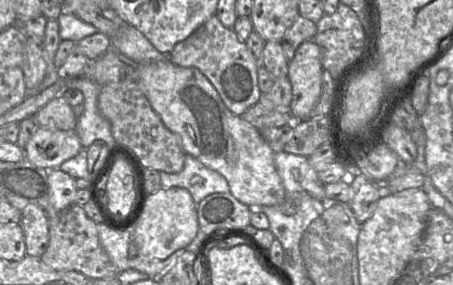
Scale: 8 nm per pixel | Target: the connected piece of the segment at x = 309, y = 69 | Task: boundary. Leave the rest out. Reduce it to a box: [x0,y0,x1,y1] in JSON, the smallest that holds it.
[287,40,323,120]

